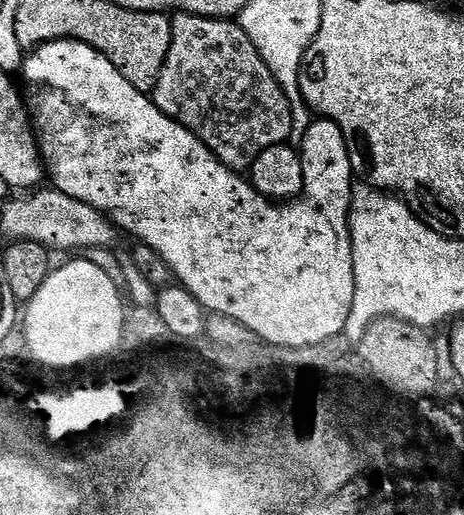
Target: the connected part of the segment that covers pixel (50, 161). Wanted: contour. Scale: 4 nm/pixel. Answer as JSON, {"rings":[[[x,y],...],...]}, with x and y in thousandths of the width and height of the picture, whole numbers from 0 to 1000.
{"rings":[[[112,76],[106,83],[86,83],[73,99],[54,109],[45,151],[56,151],[65,167],[60,184],[60,216],[69,225],[69,245],[78,256],[84,287],[91,295],[91,315],[123,369],[147,375],[147,383],[164,383],[164,390],[181,390],[181,398],[198,398],[198,406],[218,410],[248,441],[265,450],[291,456],[297,468],[323,480],[366,517],[366,532],[390,555],[414,569],[431,584],[446,606],[483,616],[500,616],[500,623],[517,623],[537,637],[541,649],[569,666],[599,672],[668,672],[685,670],[694,662],[724,649],[744,645],[746,625],[759,608],[763,583],[763,509],[759,507],[759,468],[754,466],[754,392],[763,386],[767,342],[759,328],[759,313],[750,297],[750,282],[741,274],[741,258],[728,239],[713,231],[679,229],[659,247],[659,256],[647,280],[651,311],[655,313],[655,367],[638,386],[623,390],[593,390],[569,384],[539,353],[511,332],[496,326],[466,307],[444,283],[397,243],[388,243],[371,227],[341,210],[330,190],[317,179],[293,173],[224,103],[216,103],[194,83],[175,76]]]}

